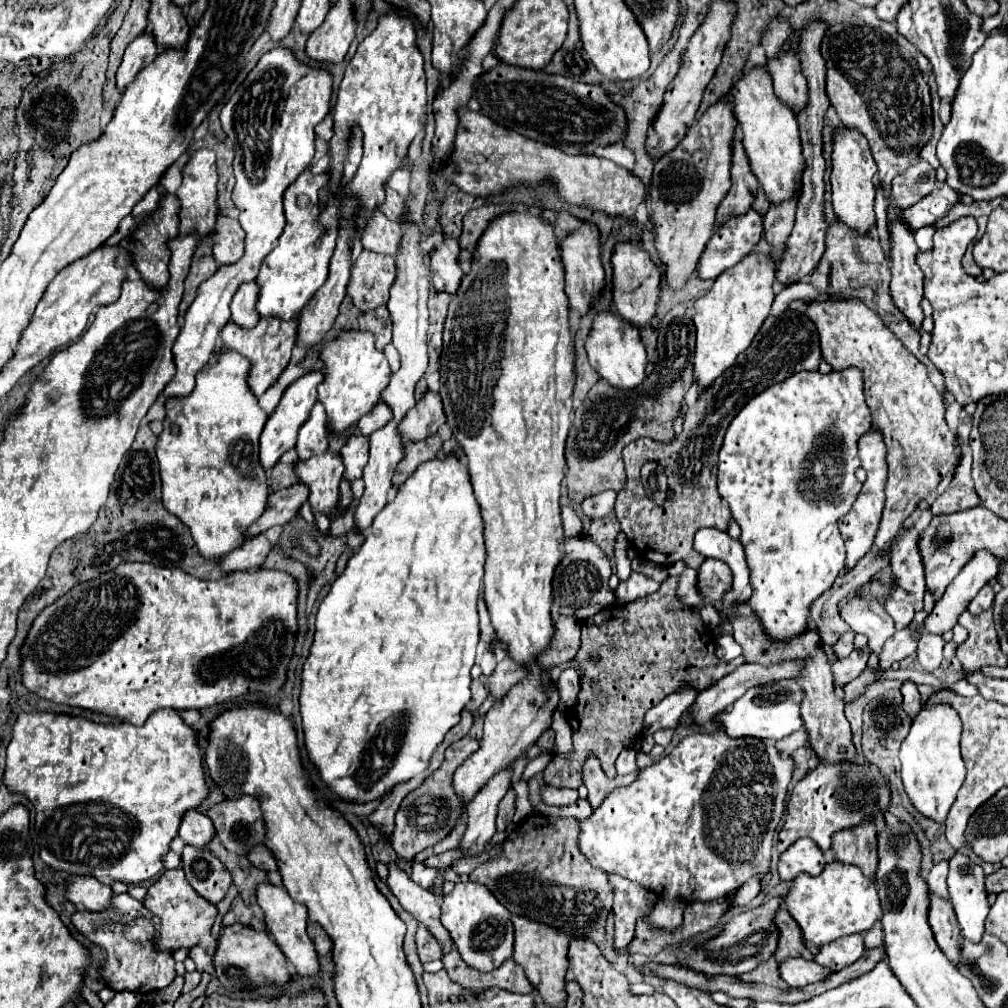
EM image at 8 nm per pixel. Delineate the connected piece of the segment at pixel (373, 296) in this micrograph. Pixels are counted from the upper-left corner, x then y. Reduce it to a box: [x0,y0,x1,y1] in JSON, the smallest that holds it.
[346,250,396,312]

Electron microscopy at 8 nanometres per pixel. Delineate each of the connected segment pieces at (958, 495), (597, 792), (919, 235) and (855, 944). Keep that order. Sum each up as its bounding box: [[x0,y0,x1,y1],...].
[[930,482,980,516],[582,754,636,809],[914,226,934,252],[814,934,864,972]]

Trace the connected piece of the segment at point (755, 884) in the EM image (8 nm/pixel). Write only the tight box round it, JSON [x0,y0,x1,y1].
[734,878,761,906]

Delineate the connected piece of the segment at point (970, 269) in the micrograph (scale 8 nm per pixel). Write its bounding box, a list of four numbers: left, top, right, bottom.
[962,242,982,276]

